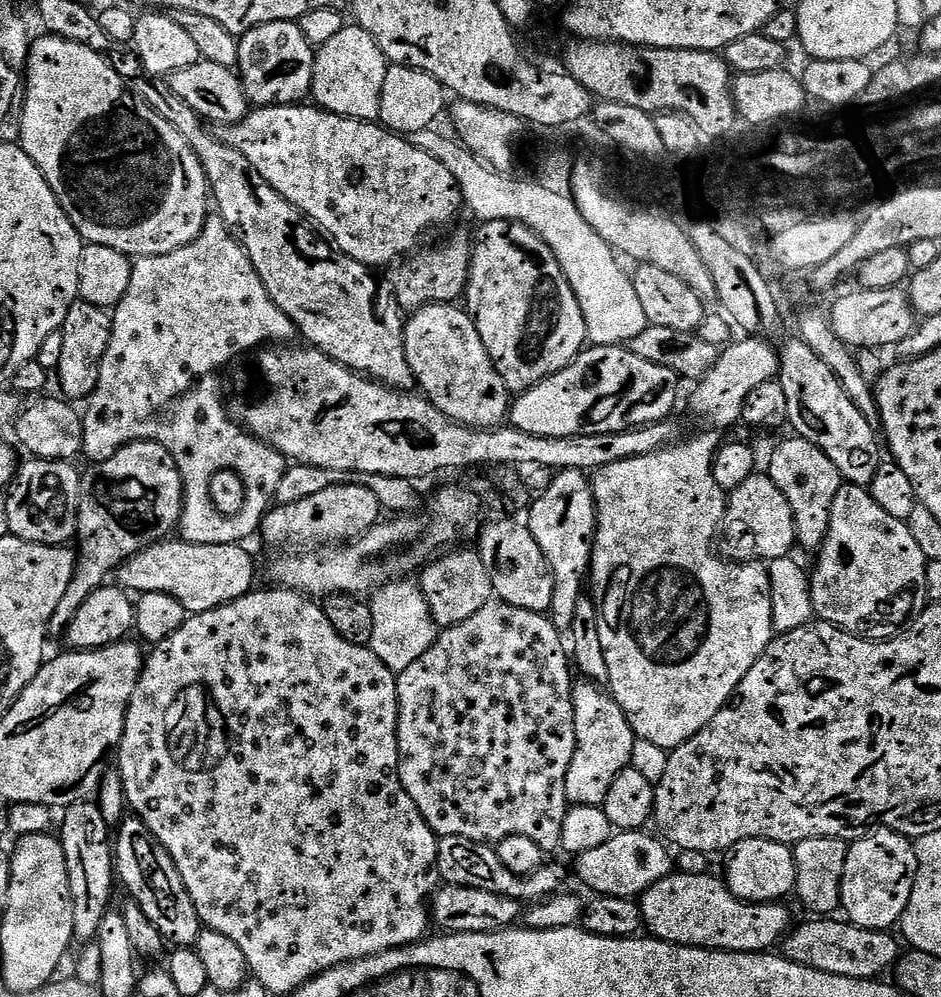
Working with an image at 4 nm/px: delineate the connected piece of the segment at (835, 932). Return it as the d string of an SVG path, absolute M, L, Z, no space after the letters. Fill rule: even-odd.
M808 918L805 924L798 925L785 938L782 955L790 962L798 962L798 966L855 980L875 980L883 977L883 972L887 968L889 971L900 959L902 948L896 945L897 937L891 931L862 929L843 919L836 919Z

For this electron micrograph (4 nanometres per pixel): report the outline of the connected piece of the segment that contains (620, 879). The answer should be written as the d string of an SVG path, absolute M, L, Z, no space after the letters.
M642 830L619 831L597 849L588 850L575 857L576 874L595 895L628 899L639 897L650 885L671 875L673 871L672 860L667 852L669 849L658 838L657 840L646 835Z

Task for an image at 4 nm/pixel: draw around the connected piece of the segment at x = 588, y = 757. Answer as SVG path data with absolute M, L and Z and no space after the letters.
M573 683L572 713L574 714L574 758L570 758L570 770L566 770L564 785L566 798L572 806L599 808L614 786L614 778L633 763L638 741L630 722L618 706L618 702L603 687L596 684Z

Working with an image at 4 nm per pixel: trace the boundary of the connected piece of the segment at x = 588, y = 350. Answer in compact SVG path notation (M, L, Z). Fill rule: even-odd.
M588 346L560 372L547 376L541 384L535 384L515 397L510 404L510 424L526 434L545 436L554 442L578 434L614 434L622 430L641 428L644 424L667 420L673 415L676 383L678 377L670 369L638 357L628 346Z

